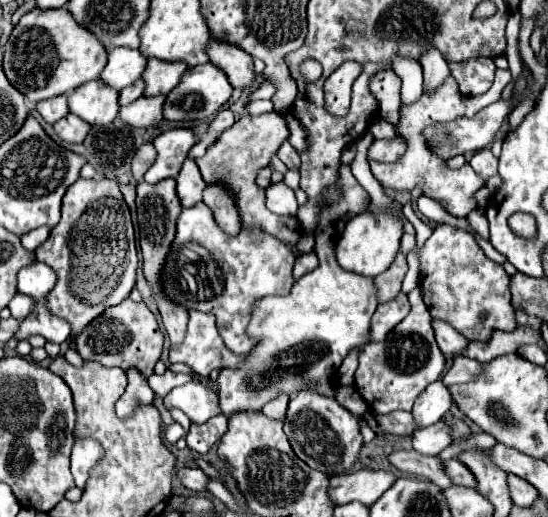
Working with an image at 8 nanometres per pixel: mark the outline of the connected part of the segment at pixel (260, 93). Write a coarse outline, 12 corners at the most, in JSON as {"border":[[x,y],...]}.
{"border":[[271,81],[261,83],[250,100],[271,99],[275,85]]}

